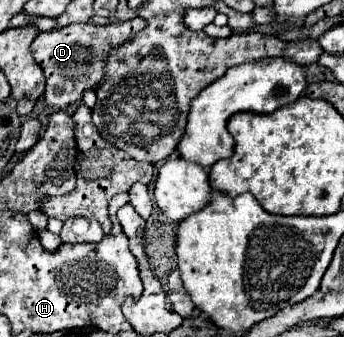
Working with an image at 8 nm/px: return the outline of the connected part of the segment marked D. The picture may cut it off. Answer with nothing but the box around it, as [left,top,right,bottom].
[32,18,144,110]

